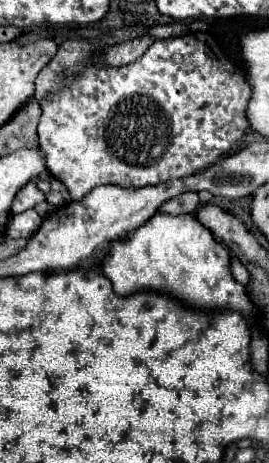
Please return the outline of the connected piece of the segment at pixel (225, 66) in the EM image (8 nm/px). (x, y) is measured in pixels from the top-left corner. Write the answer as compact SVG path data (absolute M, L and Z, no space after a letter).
M186 33L180 37L156 39L138 61L118 67L118 69L108 67L108 65L86 65L84 71L72 69L76 65L76 61L86 59L86 63L88 63L88 51L96 51L96 47L88 45L88 41L84 41L84 39L66 39L64 43L60 43L54 59L36 77L36 97L42 103L42 117L40 117L40 125L38 125L40 147L46 153L46 165L50 169L50 173L68 187L72 201L84 199L98 185L118 185L124 189L140 189L146 185L156 185L156 183L164 183L170 179L182 179L182 177L200 173L200 171L212 167L214 163L218 163L222 157L226 157L228 151L232 149L232 145L250 127L246 109L248 109L248 101L252 97L252 93L250 93L252 85L250 85L248 77L218 49L218 45L214 45L212 41L208 43L202 33Z

